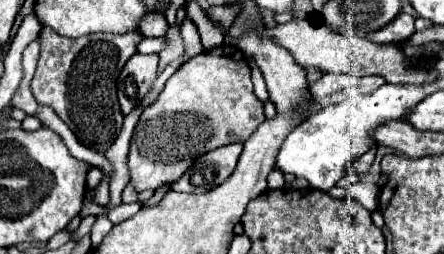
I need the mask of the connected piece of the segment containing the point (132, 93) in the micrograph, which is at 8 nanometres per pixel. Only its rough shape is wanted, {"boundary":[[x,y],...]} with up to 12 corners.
{"boundary":[[135,54],[117,78],[129,114],[157,78],[157,54]]}

